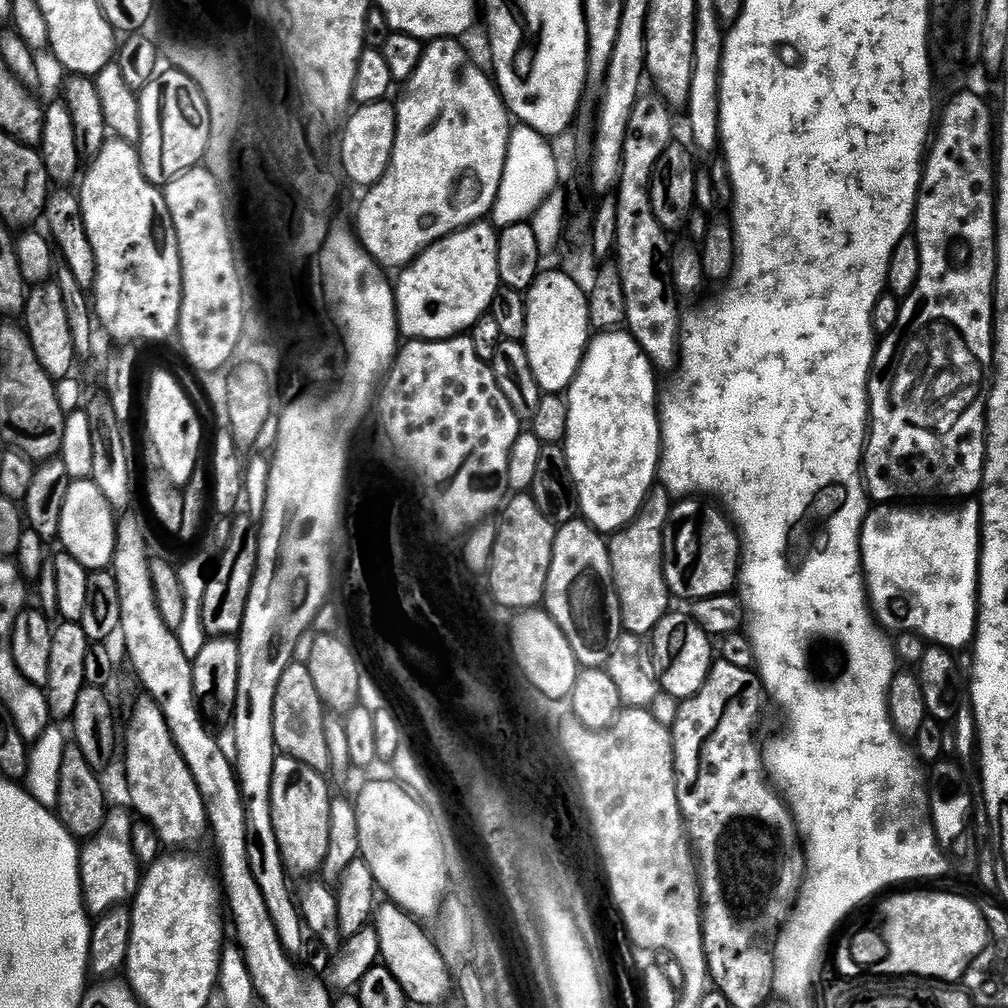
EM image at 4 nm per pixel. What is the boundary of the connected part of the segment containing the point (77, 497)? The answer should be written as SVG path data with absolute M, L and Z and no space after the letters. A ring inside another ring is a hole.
M91 478L72 480L68 484L60 515L60 535L58 537L59 543L64 543L63 551L67 555L82 562L82 566L89 570L107 569L116 554L117 524L114 509L108 504L102 490Z

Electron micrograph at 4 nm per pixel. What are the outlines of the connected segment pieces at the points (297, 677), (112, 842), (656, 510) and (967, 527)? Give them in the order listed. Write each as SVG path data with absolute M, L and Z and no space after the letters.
M288 663L282 678L278 678L278 690L274 694L276 746L283 755L294 758L298 762L310 766L314 771L324 774L332 768L324 729L326 705L324 699L318 694L318 686L314 686L314 678L310 678L307 663L296 663Z
M116 808L107 813L104 824L95 836L80 848L80 893L92 918L99 918L112 908L127 905L135 897L142 879L142 870L132 852L133 817Z
M663 486L653 487L640 513L620 531L611 533L608 553L616 593L620 599L620 617L625 633L651 637L662 617L669 615L670 593L664 577L664 527L672 512L673 501Z
M881 503L869 511L860 530L860 559L871 611L885 629L893 628L893 633L915 632L949 650L969 647L976 639L978 615L982 543L979 503L961 503L953 512L915 512L912 508Z

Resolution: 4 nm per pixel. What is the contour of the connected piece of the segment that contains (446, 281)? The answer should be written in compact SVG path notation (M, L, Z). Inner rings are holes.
M477 222L459 228L443 240L429 246L427 255L420 260L420 264L400 284L401 315L404 319L404 328L414 332L414 340L451 340L469 331L471 324L476 324L480 319L485 319L486 313L492 307L494 294L501 287L498 274L498 232L491 223Z

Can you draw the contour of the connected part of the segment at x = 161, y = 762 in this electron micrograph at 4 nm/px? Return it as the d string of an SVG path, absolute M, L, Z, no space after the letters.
M144 694L141 697L131 705L132 717L128 720L128 733L124 736L128 796L136 807L135 815L160 837L161 845L184 844L200 831L205 831L208 811L204 808L198 782L194 782L194 774L190 774L190 766L186 766L178 750L162 710L151 696Z

